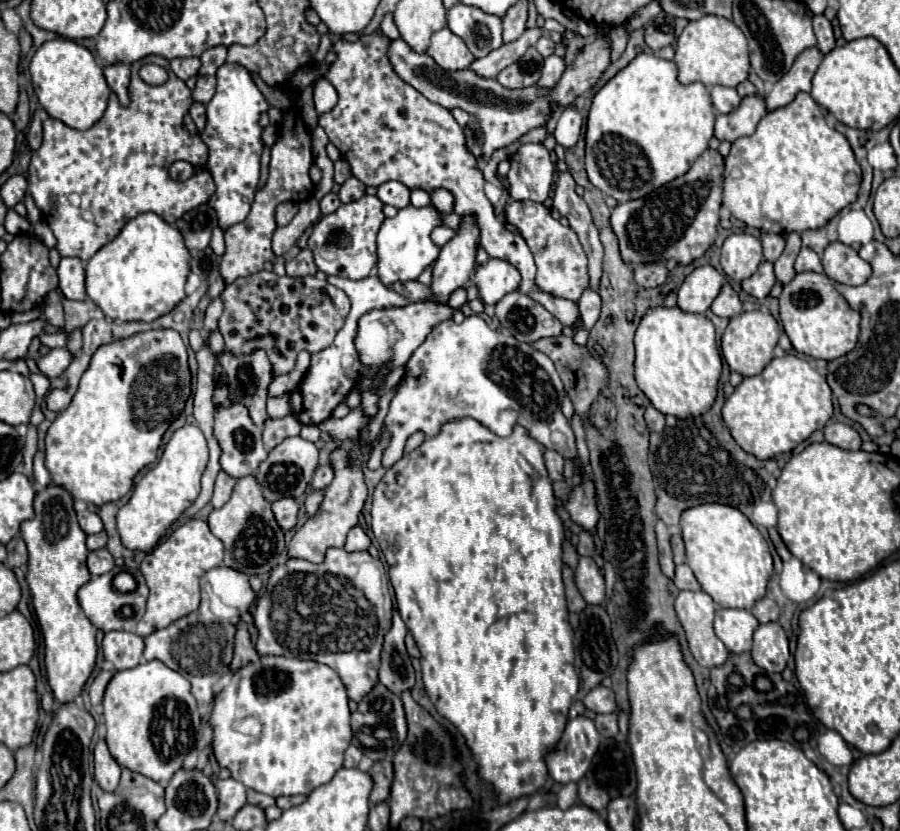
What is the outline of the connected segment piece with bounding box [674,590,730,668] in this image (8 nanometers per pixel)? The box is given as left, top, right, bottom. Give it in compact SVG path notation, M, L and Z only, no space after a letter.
M680 592L674 602L676 614L682 622L682 628L686 632L688 646L702 666L722 666L730 652L722 644L722 640L716 638L712 628L714 618L714 600L706 592Z

